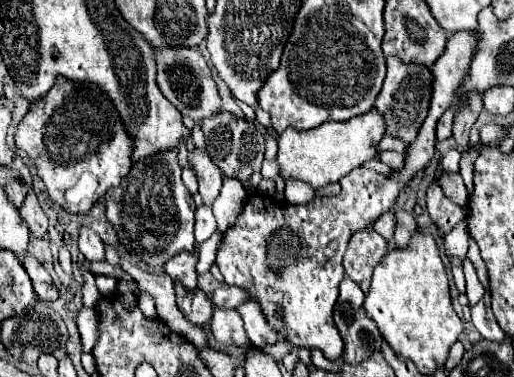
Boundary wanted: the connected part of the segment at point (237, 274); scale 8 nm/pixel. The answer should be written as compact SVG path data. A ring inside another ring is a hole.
M457 31L449 37L443 55L433 63L431 105L415 143L407 147L405 163L391 175L357 167L341 179L341 193L335 197L315 197L307 205L275 203L267 195L247 199L235 225L223 233L217 247L217 267L225 285L243 289L251 301L259 303L267 323L295 347L319 349L329 361L343 355L343 339L333 323L333 307L339 297L339 283L345 277L343 255L353 233L371 229L375 219L393 209L397 197L409 187L413 177L427 169L435 155L435 127L447 111L459 87L469 77L471 61L479 45L479 31Z

